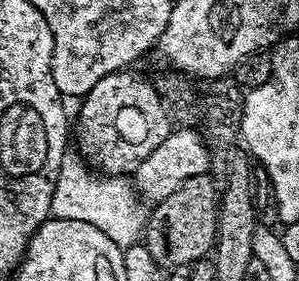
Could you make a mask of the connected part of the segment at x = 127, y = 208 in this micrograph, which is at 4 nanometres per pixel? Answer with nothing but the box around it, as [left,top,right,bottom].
[50,169,144,247]

